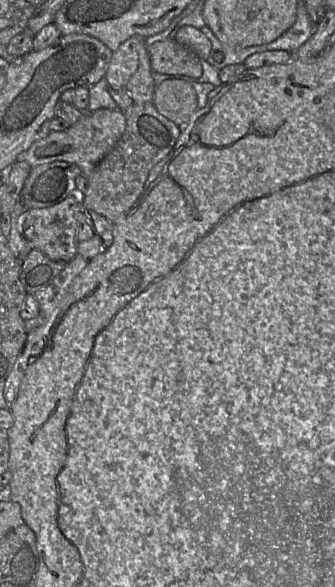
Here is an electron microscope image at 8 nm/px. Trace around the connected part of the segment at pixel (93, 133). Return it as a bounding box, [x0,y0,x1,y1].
[16,109,126,178]

